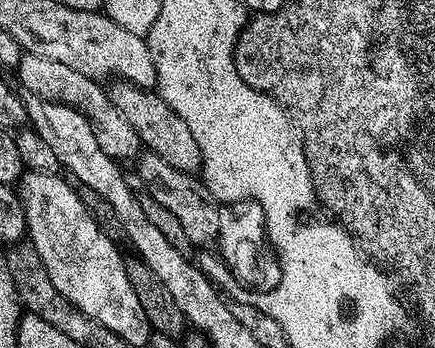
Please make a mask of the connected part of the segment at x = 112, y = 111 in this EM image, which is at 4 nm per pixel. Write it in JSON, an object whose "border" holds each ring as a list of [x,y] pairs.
{"border":[[[25,52],[20,60],[19,73],[20,81],[25,85],[23,88],[27,92],[38,95],[44,101],[57,101],[84,113],[94,127],[94,135],[98,135],[98,143],[102,146],[102,151],[106,151],[106,155],[124,163],[127,162],[127,157],[135,158],[141,152],[142,146],[134,127],[130,127],[130,123],[122,119],[118,107],[114,107],[101,82],[93,81],[92,78],[74,71],[74,67],[66,67],[66,63],[58,63],[55,59],[46,59],[30,52]]]}

